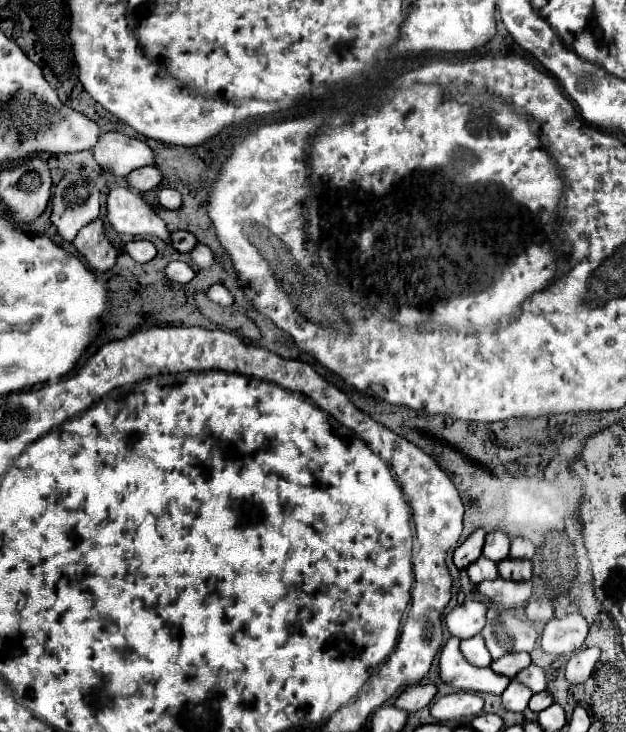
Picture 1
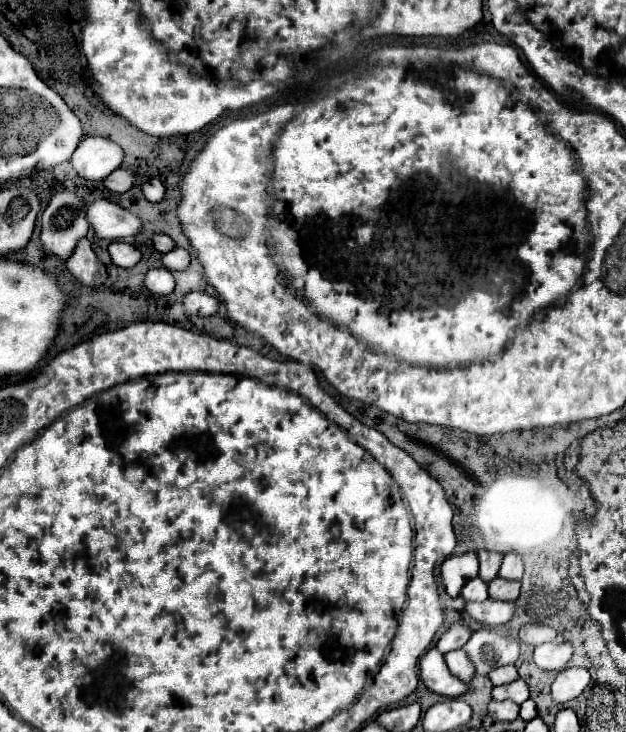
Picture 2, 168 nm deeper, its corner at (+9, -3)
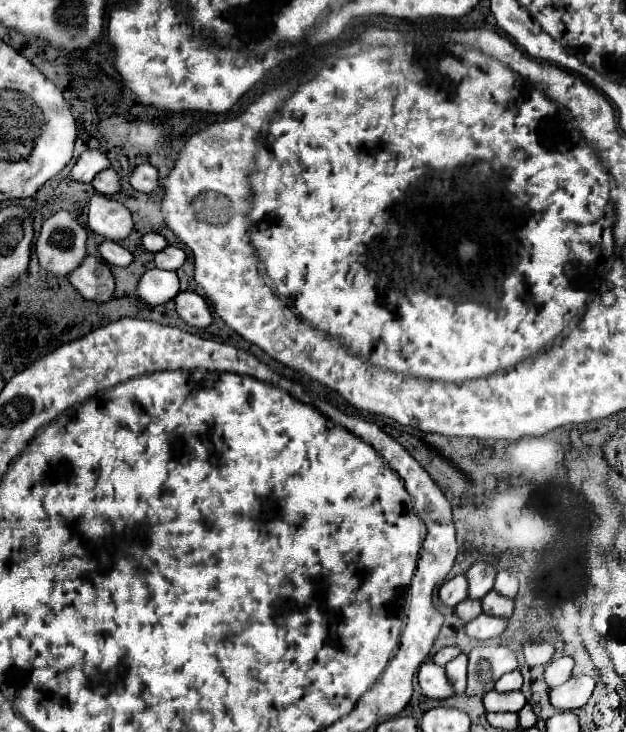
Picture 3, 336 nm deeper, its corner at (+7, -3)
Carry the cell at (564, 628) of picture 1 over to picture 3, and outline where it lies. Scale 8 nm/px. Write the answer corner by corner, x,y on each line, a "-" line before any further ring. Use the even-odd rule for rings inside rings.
561,656
561,658
553,658
547,668
545,668
545,682
555,688
559,684
563,684
573,670
573,658
571,656

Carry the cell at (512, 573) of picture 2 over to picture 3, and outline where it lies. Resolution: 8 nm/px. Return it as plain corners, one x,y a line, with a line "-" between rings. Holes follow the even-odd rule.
499,570
493,590
497,590
497,592
503,594
503,596
515,598
517,588
519,588
519,580
517,580
517,576
515,576
513,572
509,572
509,570

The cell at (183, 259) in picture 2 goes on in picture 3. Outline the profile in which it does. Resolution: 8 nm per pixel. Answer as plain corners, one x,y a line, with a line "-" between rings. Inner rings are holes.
167,246
165,250
155,254
155,266
161,270
179,270
185,262
185,252
175,246

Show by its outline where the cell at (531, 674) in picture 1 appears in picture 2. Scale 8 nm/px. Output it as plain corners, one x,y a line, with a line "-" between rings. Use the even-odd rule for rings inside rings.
521,678
517,682
493,688
493,700
499,700
499,702
511,700
515,704
523,704
527,698
529,698
529,686

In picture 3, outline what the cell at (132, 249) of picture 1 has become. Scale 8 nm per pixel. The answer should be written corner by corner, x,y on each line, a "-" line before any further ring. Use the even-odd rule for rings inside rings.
105,240
99,246
99,254
111,266
129,266
131,264
131,252
127,248
123,248
121,244
111,242
111,240

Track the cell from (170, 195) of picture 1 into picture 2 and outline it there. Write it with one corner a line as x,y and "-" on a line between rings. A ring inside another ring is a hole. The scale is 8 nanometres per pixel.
151,178
151,180
143,182
141,184
141,190
143,190
143,194
145,194
145,198
149,202
161,202
163,200
163,194
165,194
165,186
161,184
159,178

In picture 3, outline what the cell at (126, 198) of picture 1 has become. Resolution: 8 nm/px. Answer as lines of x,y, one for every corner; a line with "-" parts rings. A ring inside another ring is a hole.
95,194
89,202
89,228
107,240
125,240
133,232
131,212
103,194

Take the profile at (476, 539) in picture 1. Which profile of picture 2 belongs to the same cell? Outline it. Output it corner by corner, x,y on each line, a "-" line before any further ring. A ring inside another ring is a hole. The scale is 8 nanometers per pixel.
467,552
463,556
451,556
441,566
441,580
445,592
451,598
457,598
465,582
473,580
475,576
477,576
477,556
473,552

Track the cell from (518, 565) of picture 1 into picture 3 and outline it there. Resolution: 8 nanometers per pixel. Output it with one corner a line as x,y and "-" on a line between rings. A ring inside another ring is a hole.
491,590
487,596
483,596
481,602
483,602
483,612
485,614
505,616
505,618
509,618
513,614
513,600
507,598
507,596
501,596
495,590

